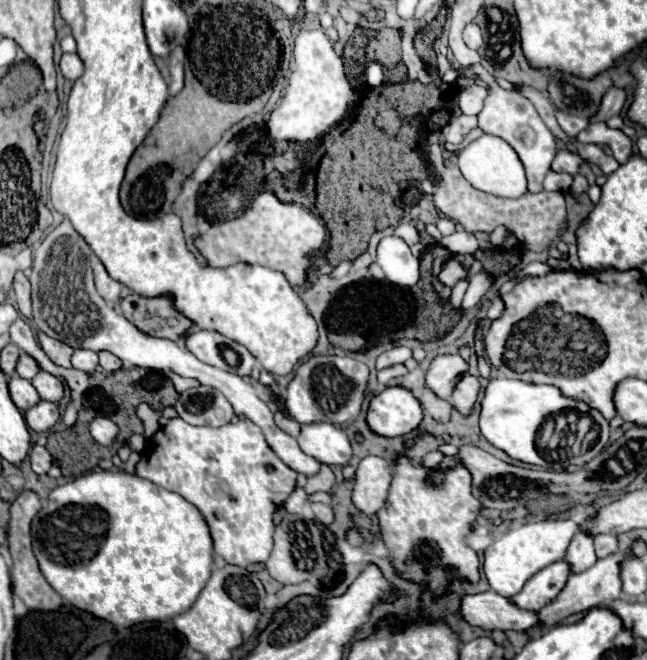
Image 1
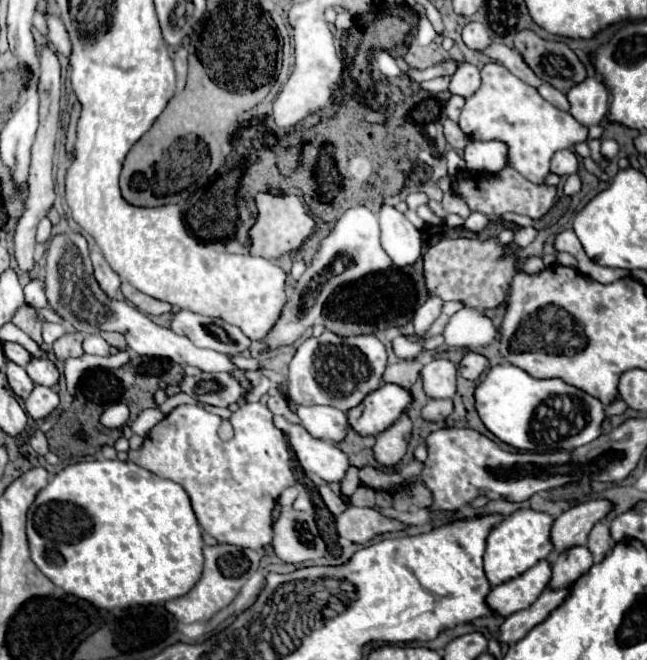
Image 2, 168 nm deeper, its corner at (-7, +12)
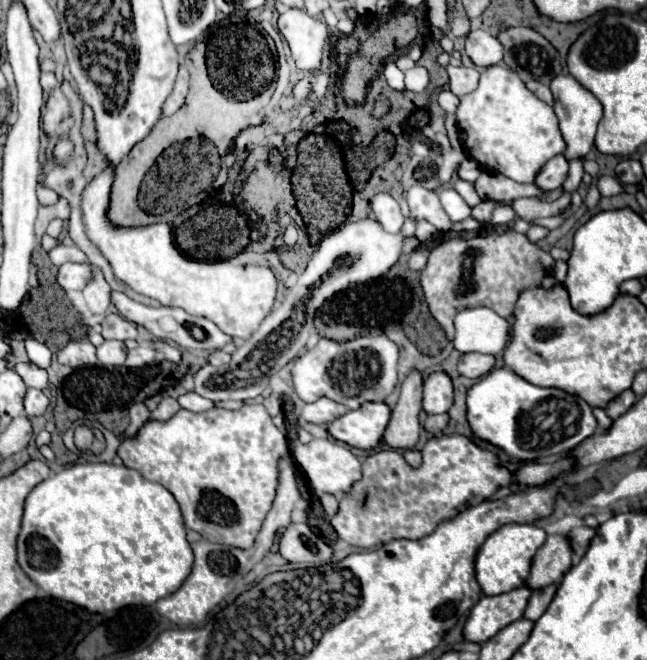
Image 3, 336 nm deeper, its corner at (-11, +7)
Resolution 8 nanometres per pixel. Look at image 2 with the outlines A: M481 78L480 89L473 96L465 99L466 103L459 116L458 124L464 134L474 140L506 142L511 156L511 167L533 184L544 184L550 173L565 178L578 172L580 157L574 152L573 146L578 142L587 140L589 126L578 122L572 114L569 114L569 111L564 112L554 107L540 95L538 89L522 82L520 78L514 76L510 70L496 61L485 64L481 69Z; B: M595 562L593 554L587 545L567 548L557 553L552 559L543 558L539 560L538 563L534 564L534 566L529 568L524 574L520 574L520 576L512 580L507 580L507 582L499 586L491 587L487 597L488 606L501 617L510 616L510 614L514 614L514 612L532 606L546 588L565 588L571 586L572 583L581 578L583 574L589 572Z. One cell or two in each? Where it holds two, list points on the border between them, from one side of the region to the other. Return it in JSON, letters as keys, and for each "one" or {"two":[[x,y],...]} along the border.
{"A":{"two":[[572,149],[570,147],[558,149],[551,156],[549,165],[551,172]]},"B":{"two":[[552,559],[551,573],[549,586]]}}

